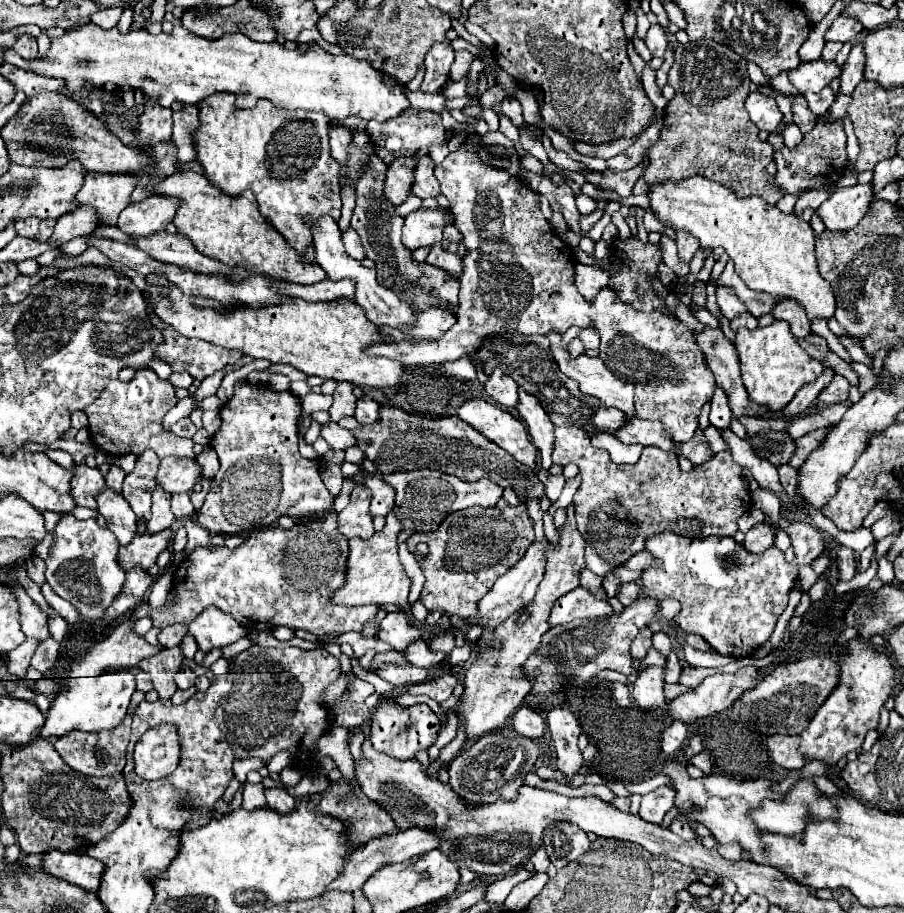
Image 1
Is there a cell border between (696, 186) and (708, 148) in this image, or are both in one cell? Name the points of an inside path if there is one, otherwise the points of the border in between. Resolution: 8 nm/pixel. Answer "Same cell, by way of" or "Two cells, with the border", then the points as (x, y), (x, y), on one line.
Two cells, with the border (649, 185), (656, 185), (667, 181), (683, 182), (692, 176), (698, 175), (712, 182), (719, 182), (740, 198), (750, 198)

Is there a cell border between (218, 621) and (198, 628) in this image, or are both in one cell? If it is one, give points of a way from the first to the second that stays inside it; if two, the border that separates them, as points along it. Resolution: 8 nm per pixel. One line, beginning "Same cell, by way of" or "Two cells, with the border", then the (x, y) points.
Same cell, by way of (218, 627)

